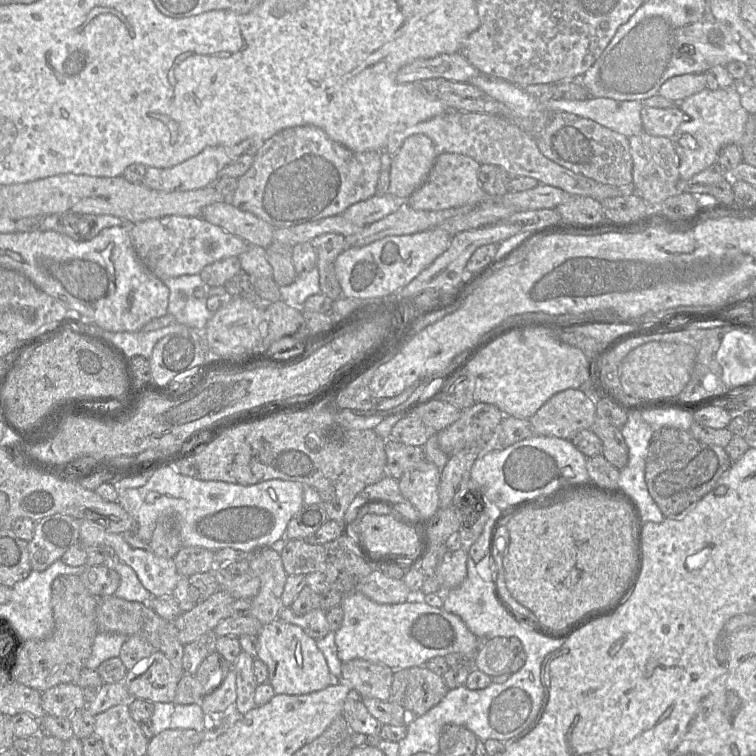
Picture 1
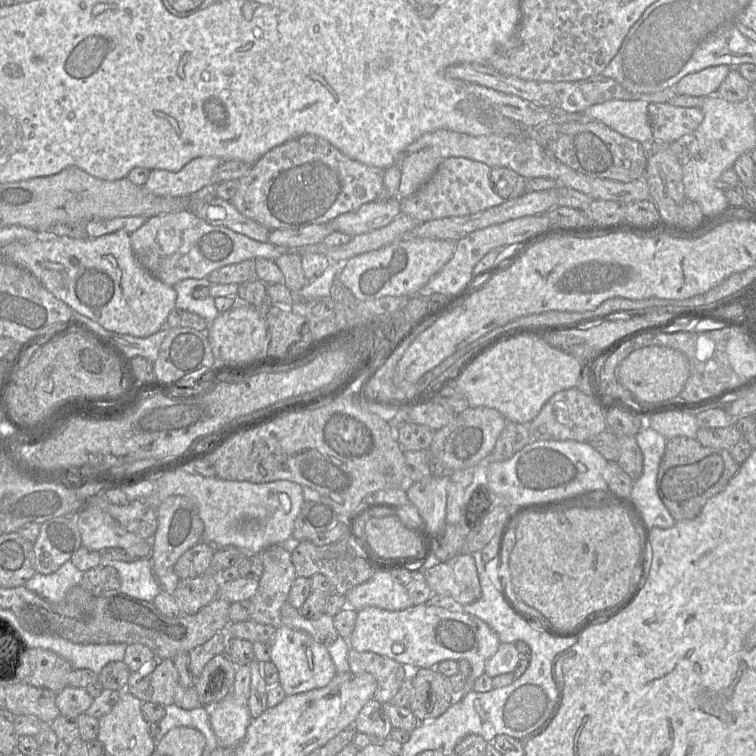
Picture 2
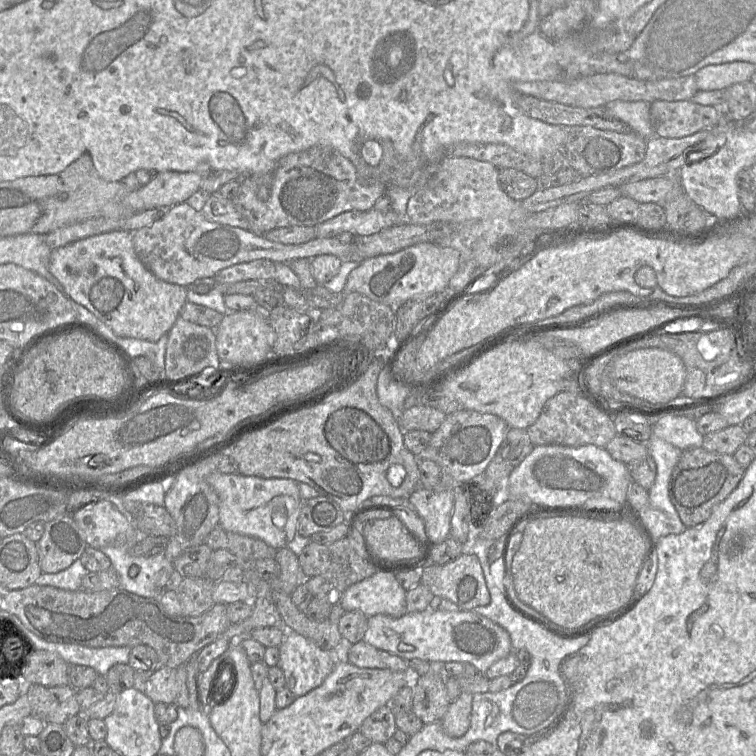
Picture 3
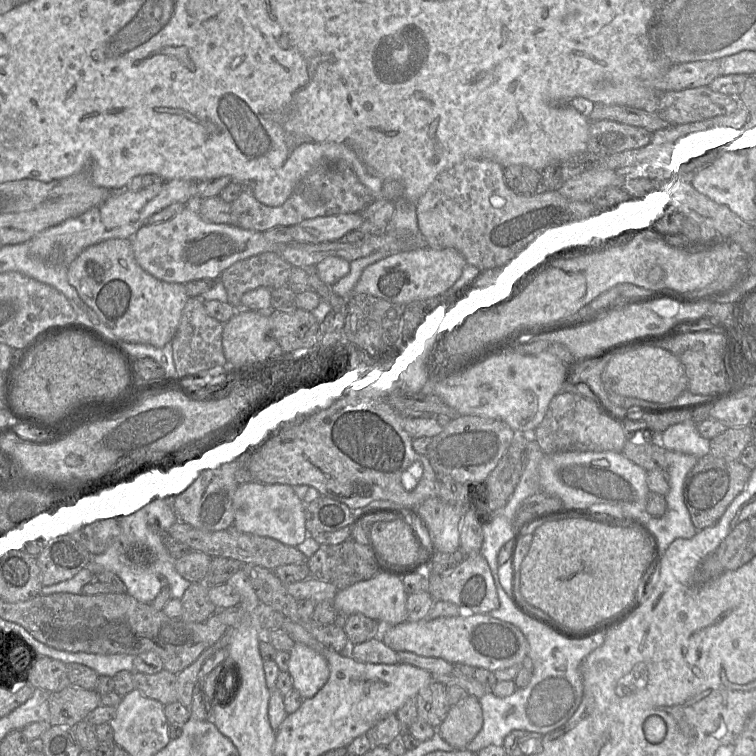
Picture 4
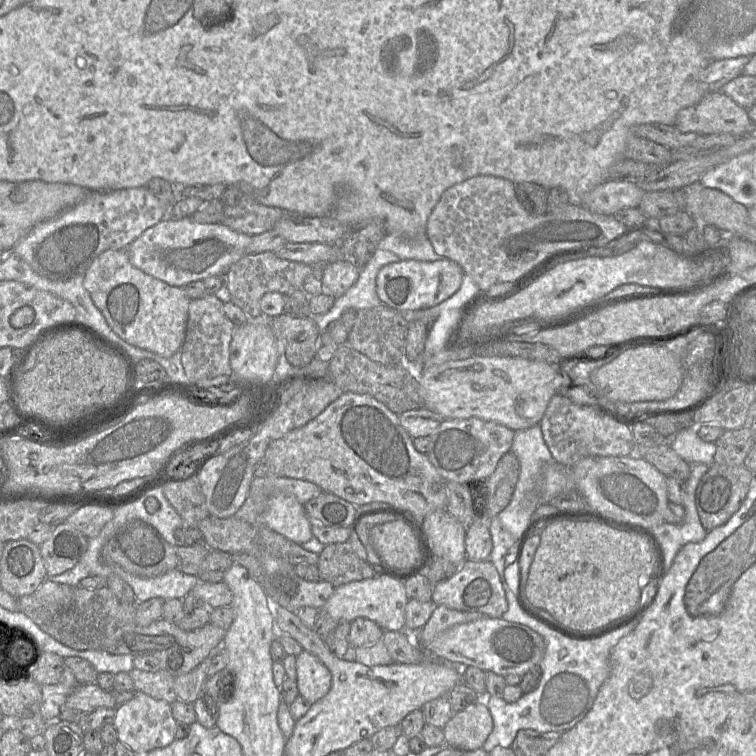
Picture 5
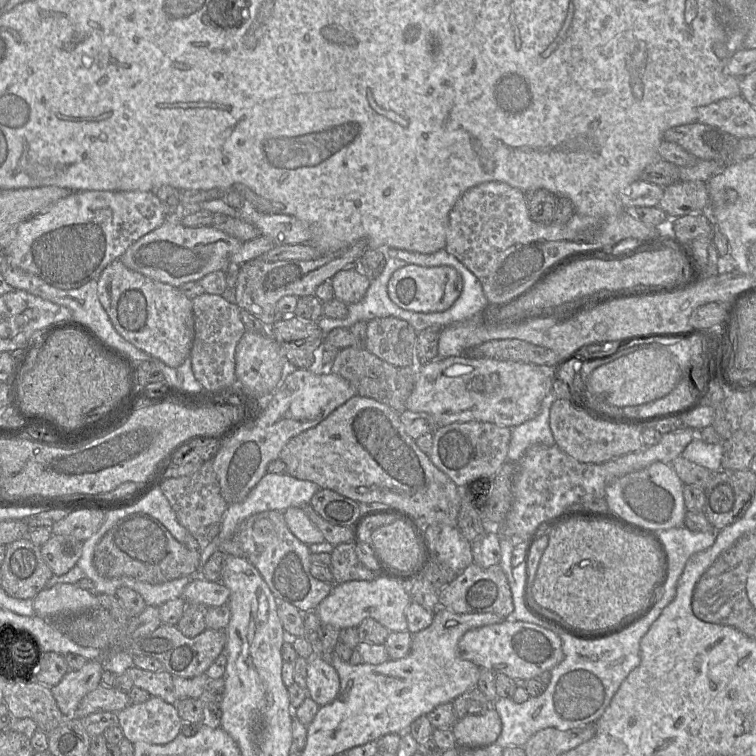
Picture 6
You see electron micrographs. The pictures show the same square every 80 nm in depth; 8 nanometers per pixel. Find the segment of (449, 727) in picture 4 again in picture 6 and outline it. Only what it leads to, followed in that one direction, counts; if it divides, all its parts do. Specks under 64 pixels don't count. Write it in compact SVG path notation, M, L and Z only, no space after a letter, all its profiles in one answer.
M492 707L480 714L468 715L451 728L457 747L480 748L494 744L502 730L499 714Z

